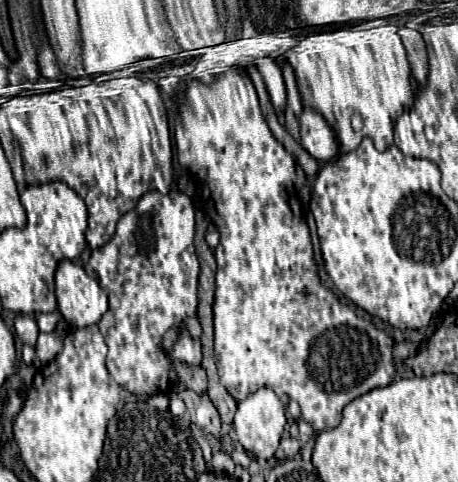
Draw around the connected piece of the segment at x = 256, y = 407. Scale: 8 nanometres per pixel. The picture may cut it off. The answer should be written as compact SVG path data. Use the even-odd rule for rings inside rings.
M259 387L247 399L237 403L233 429L235 429L237 439L245 451L251 451L257 459L267 461L275 455L275 451L279 447L279 439L285 429L285 423L287 423L285 421L285 407L283 407L281 399L275 395L275 391L271 391L271 387Z

